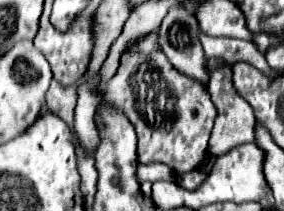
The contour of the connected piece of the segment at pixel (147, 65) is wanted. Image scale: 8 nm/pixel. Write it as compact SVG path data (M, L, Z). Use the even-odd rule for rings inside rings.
M155 34L147 36L125 52L117 74L107 82L105 98L121 106L137 132L137 160L163 162L175 174L185 174L201 168L207 158L207 142L213 128L213 102L205 88L197 88L187 76L181 76L153 44ZM125 62L125 64L123 64ZM157 90L157 92L155 92ZM205 122L205 126L203 126Z

